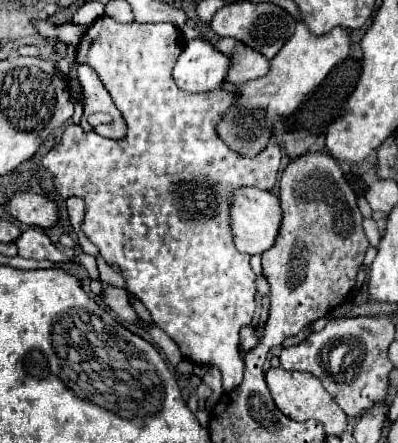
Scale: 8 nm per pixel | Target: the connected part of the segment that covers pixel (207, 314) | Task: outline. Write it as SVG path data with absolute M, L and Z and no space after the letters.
M101 16L83 36L83 40L77 46L77 64L87 64L91 66L103 86L109 90L115 106L121 110L125 122L127 122L127 134L119 140L113 138L103 138L97 134L85 134L81 128L77 128L75 124L69 124L61 136L61 142L51 148L45 156L43 156L43 166L53 174L53 184L55 184L55 192L59 198L71 198L77 196L85 202L85 218L81 224L83 234L99 248L99 254L105 258L105 262L115 264L121 270L121 276L125 278L125 290L133 296L137 296L145 308L151 312L153 322L179 346L179 350L183 352L183 358L189 362L197 362L201 366L207 368L219 368L221 376L223 376L223 390L229 392L233 390L237 384L241 384L243 378L243 360L239 354L239 330L247 324L251 324L253 316L255 316L255 294L257 294L257 286L255 286L255 274L249 266L249 254L241 254L235 248L233 242L233 232L231 232L231 196L245 186L259 186L261 190L271 190L275 184L275 178L278 176L281 162L281 148L275 140L275 136L271 134L269 144L265 146L263 152L259 152L255 158L247 158L241 156L239 152L231 150L221 136L217 134L217 122L221 122L225 118L225 114L237 104L237 94L229 92L229 90L217 90L217 94L209 94L209 98L193 98L193 94L185 94L181 90L177 90L175 82L173 82L173 66L181 54L181 50L185 48L185 38L181 34L181 30L173 24L121 24L111 16Z

